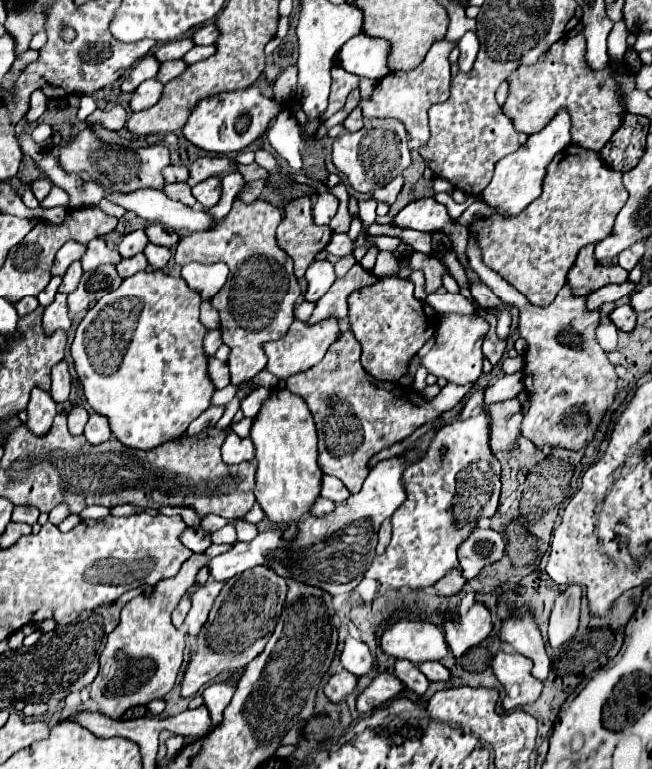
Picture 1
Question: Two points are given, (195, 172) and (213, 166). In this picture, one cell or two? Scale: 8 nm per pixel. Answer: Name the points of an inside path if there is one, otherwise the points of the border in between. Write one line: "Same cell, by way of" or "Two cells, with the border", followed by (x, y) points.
Same cell, by way of (204, 171)

